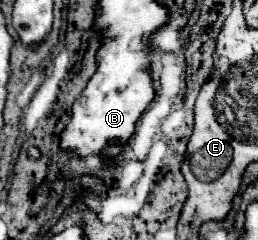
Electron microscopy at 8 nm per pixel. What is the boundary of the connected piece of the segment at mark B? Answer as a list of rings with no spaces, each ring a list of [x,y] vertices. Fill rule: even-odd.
[[[95,54],[97,72],[87,82],[85,90],[73,104],[69,124],[59,136],[61,150],[69,150],[81,158],[97,156],[105,160],[103,152],[111,142],[125,146],[135,130],[135,122],[155,98],[155,86],[151,78],[149,54]]]

